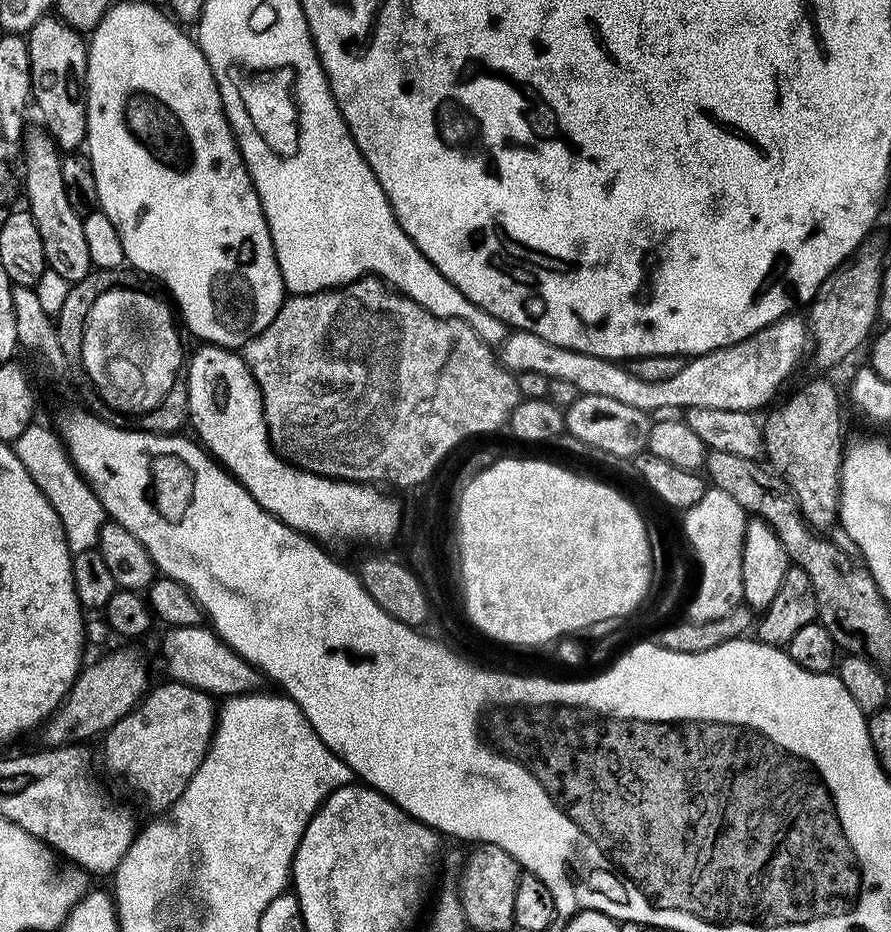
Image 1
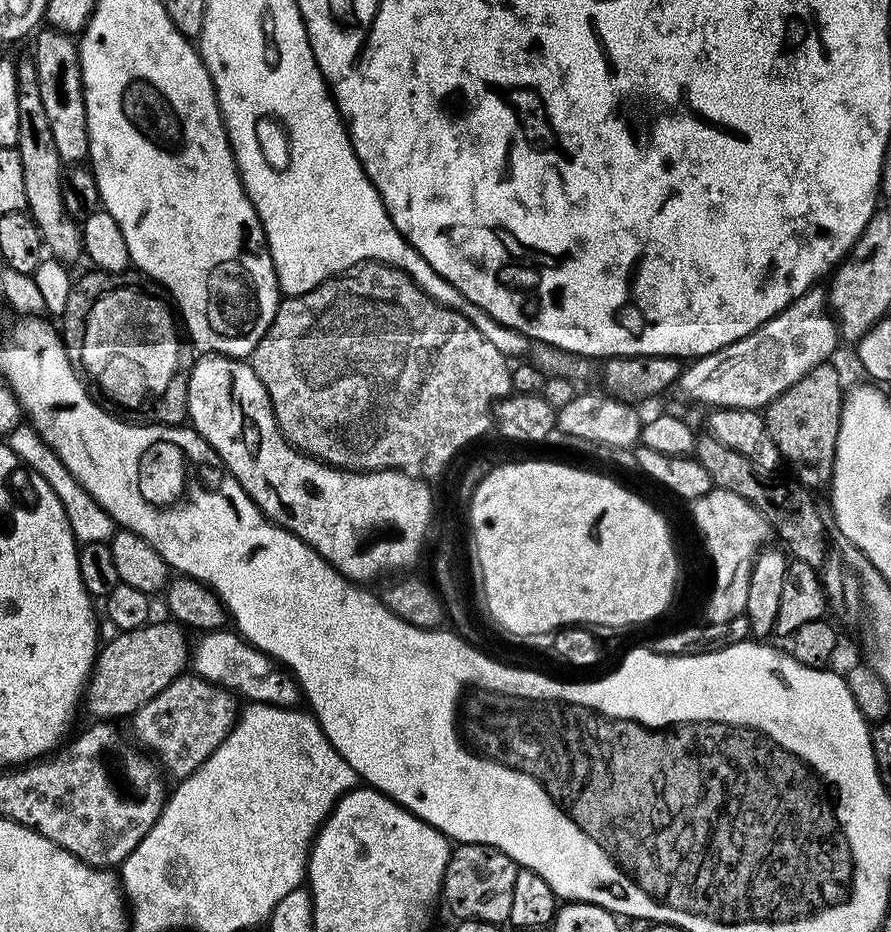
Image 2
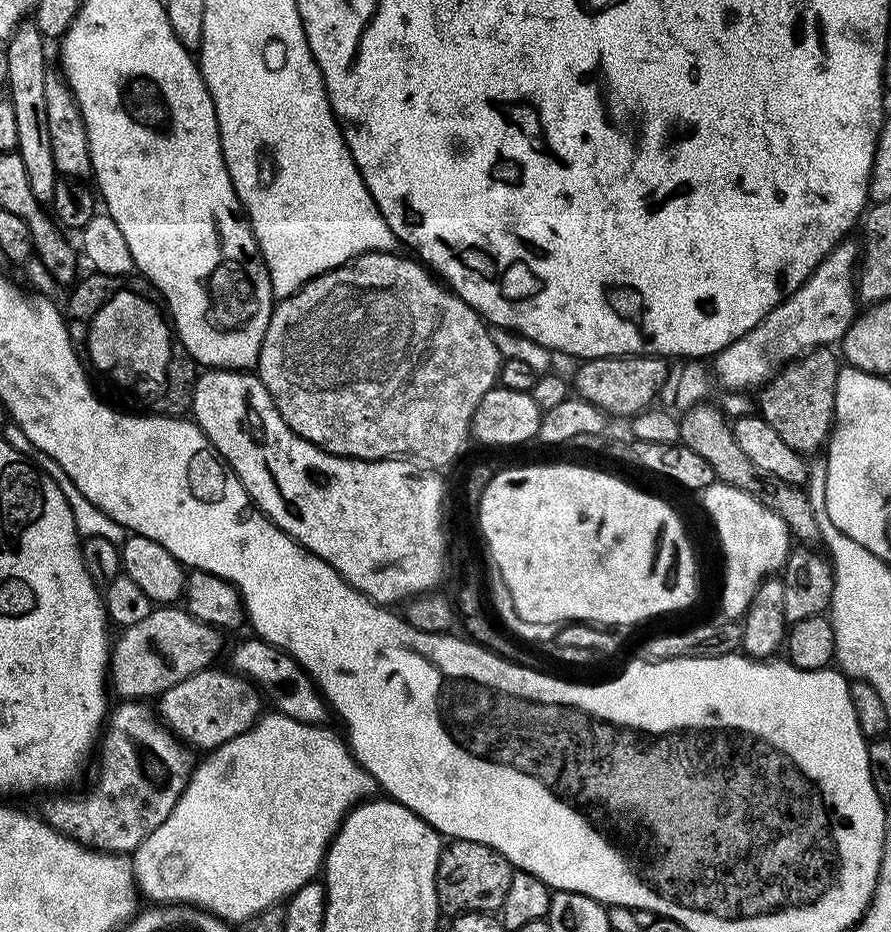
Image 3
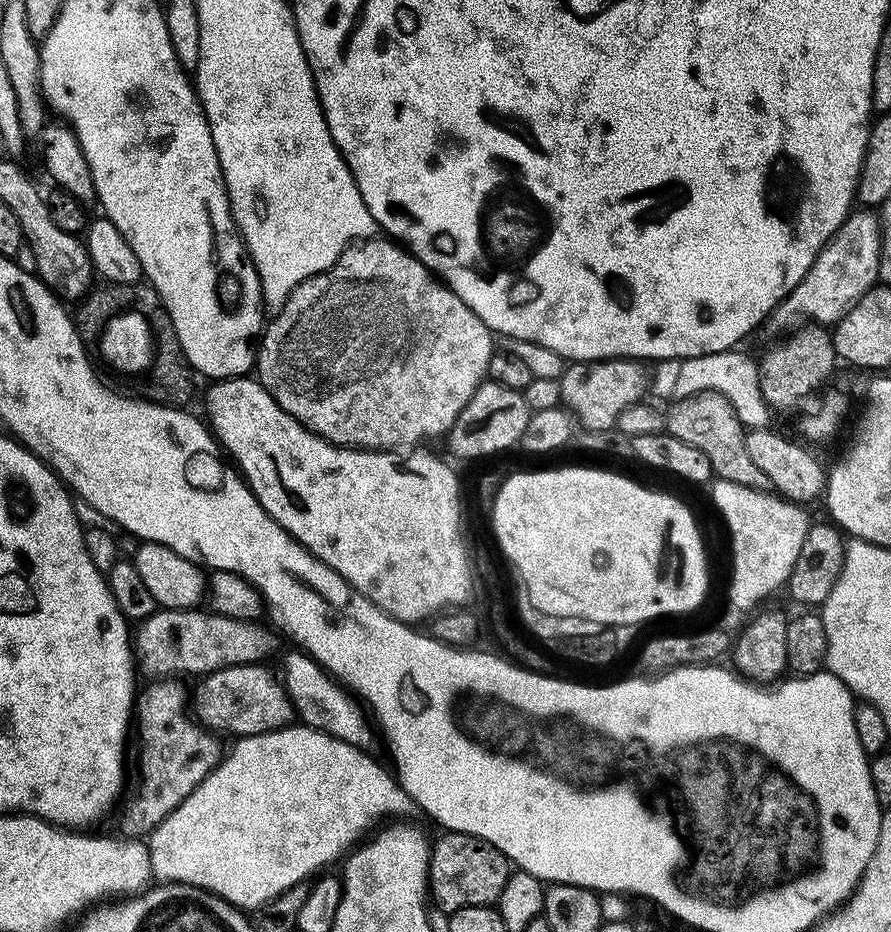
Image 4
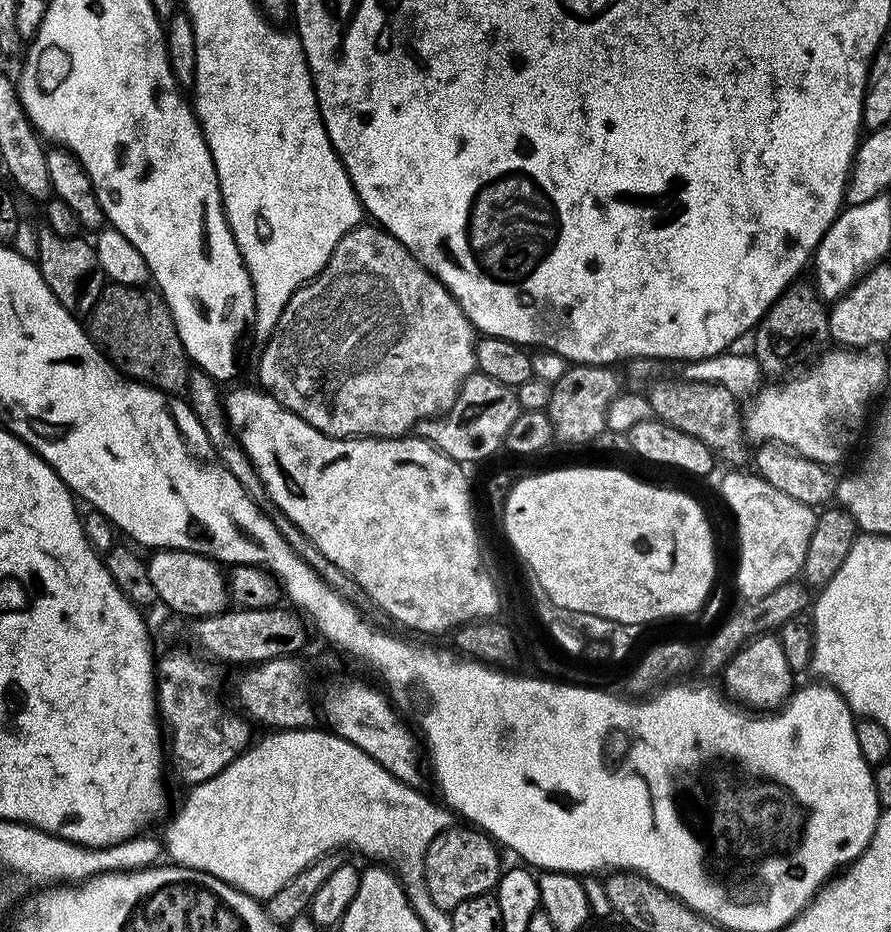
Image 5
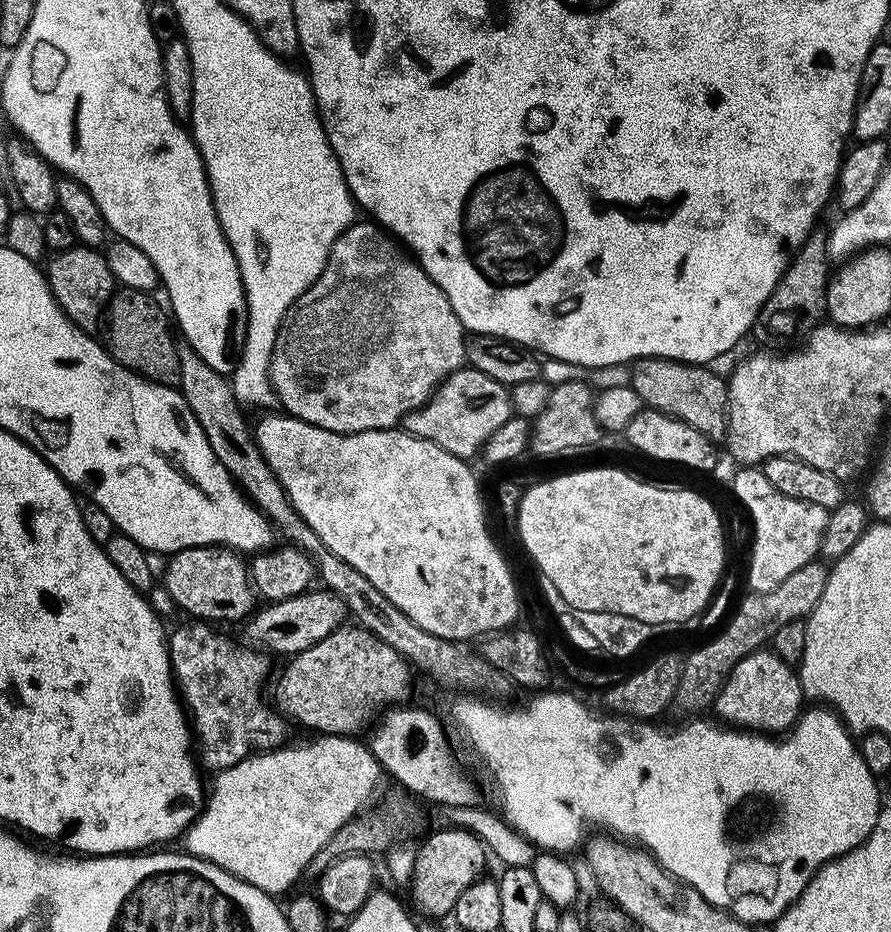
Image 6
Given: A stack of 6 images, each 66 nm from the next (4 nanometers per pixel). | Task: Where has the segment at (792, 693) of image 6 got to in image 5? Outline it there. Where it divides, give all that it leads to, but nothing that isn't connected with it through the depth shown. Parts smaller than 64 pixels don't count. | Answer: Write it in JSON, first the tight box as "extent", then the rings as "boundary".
{"extent":[722,635,794,710],"boundary":[[[779,635],[756,636],[739,648],[722,669],[722,688],[733,701],[752,710],[776,710],[787,701],[794,691],[794,674],[786,654],[782,651]]]}

